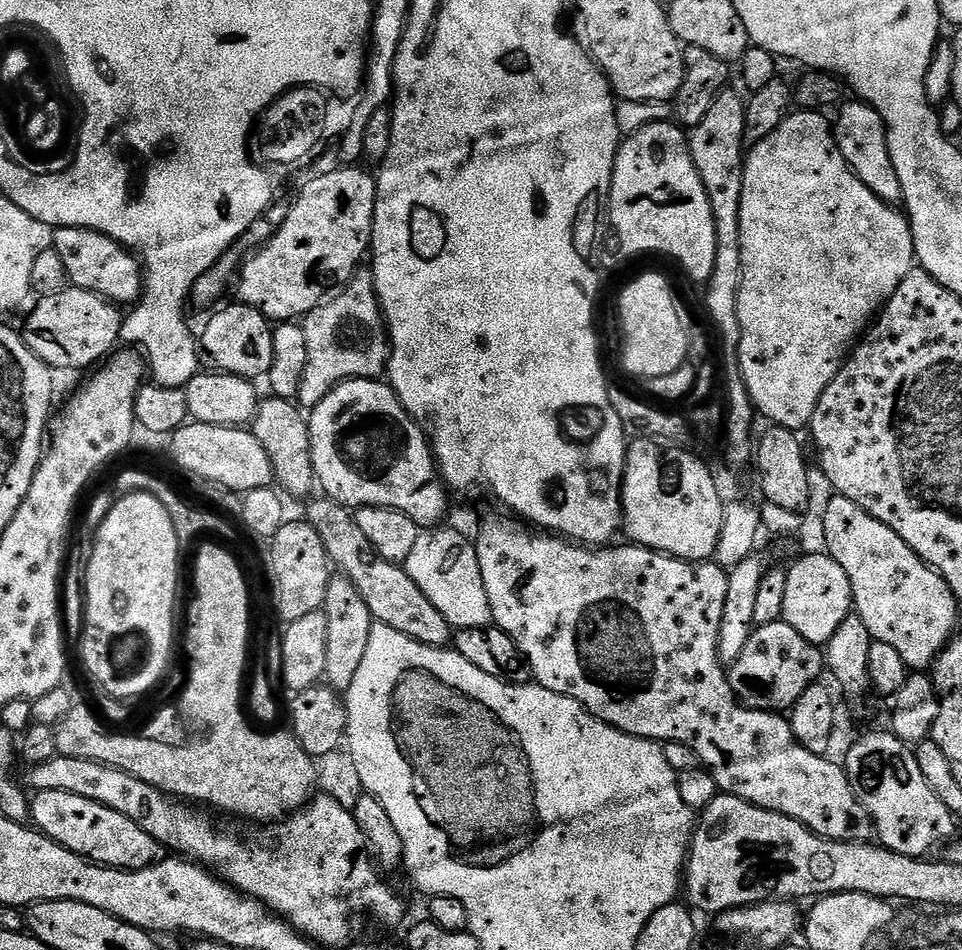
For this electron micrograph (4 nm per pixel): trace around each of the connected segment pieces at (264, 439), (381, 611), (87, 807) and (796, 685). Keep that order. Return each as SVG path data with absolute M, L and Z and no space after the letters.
M269 395L267 399L261 399L257 403L256 416L251 422L250 431L258 438L258 442L262 442L266 454L270 454L275 483L289 497L311 497L312 488L317 487L317 482L316 471L312 465L308 416L291 400L283 400L273 395Z
M327 498L319 499L311 501L313 504L308 508L306 519L318 530L318 534L322 538L322 546L326 546L329 561L347 580L354 582L358 594L362 594L362 602L366 602L373 621L390 626L418 642L429 644L432 648L451 645L454 640L452 625L437 610L434 602L430 602L430 598L426 598L426 594L422 594L422 590L416 585L414 578L410 578L407 567L386 562L386 558L378 555L374 546L370 546L370 542L366 542L366 534L362 534L362 530L358 530L355 515L343 504Z
M46 790L35 793L31 797L31 823L54 842L66 846L74 854L91 860L93 864L102 864L106 868L125 868L126 871L142 870L161 859L162 846L142 826L130 822L126 814L118 814L118 810L110 810L110 806L102 806L90 798L81 798L79 794L66 794L62 790Z
M783 618L752 629L750 642L730 666L728 681L737 700L746 708L763 712L787 713L802 694L826 672L826 656L821 645L811 644Z

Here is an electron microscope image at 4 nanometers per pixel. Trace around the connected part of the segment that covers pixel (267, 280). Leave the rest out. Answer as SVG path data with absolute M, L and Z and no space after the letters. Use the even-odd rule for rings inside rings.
M360 166L340 167L344 168L314 177L301 190L300 197L288 204L286 222L282 222L280 229L240 265L234 284L235 299L261 312L269 322L296 322L307 316L337 290L351 284L360 259L369 255L376 209L376 176L364 168L356 168Z

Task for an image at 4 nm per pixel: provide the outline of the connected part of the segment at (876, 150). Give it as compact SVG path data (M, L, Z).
M863 102L845 103L834 116L834 135L842 158L860 181L872 191L883 204L899 205L904 199L902 182L898 182L898 173L894 171L894 162L890 162L890 150L886 142L886 130L878 110Z

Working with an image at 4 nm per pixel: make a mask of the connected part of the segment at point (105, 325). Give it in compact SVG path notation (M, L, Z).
M69 286L64 292L39 297L35 302L37 304L22 327L22 335L28 349L38 354L38 358L42 358L42 362L53 370L91 369L121 343L121 309L97 292Z

